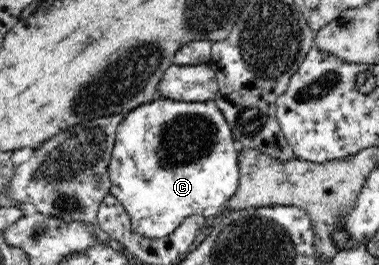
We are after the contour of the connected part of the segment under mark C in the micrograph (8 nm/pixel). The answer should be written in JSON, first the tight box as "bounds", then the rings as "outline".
{"bounds":[108,98,240,237],"outline":[[[158,98],[149,103],[141,103],[137,107],[133,107],[129,113],[124,115],[123,121],[119,123],[116,131],[116,141],[112,150],[111,162],[108,166],[108,173],[111,187],[110,192],[125,208],[125,212],[129,214],[132,228],[143,237],[158,237],[171,235],[179,224],[189,216],[205,216],[206,218],[218,216],[229,199],[235,195],[240,182],[239,155],[240,151],[235,149],[235,139],[233,138],[231,128],[225,119],[221,110],[217,107],[214,100],[211,101],[175,101],[174,99]]]}

